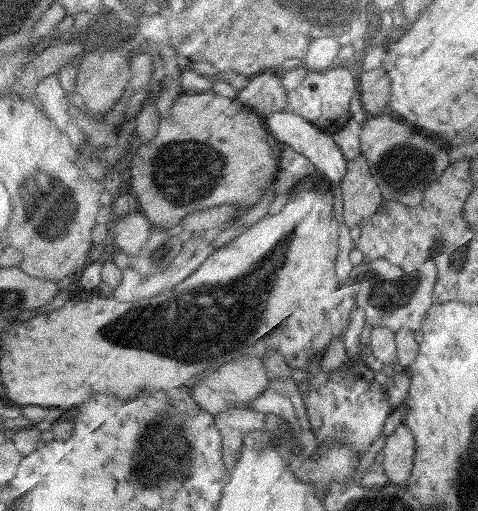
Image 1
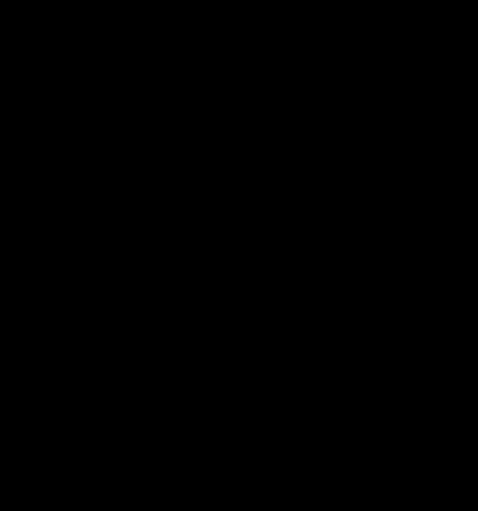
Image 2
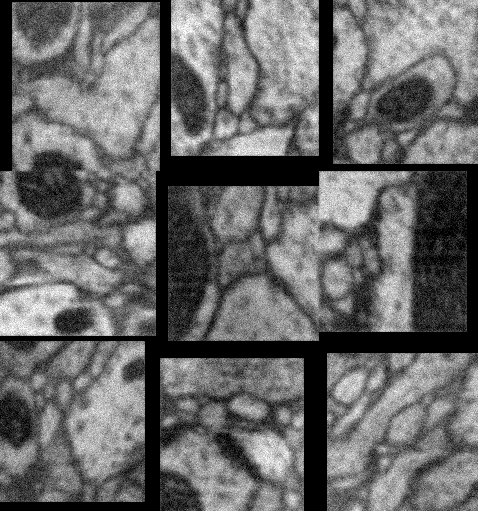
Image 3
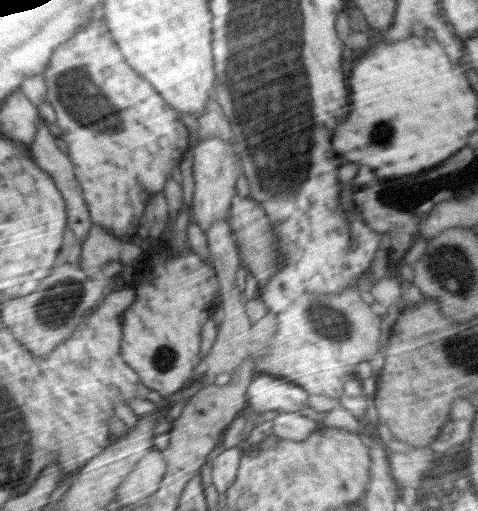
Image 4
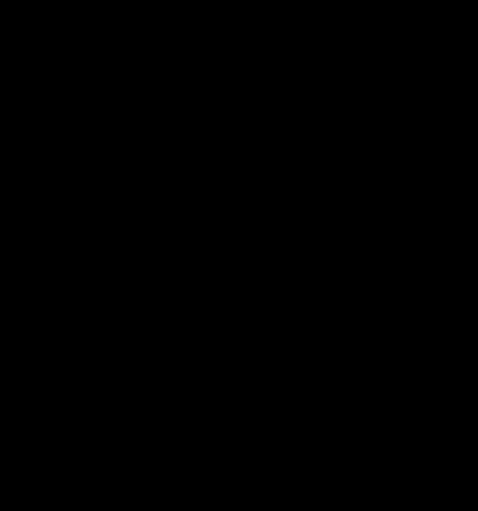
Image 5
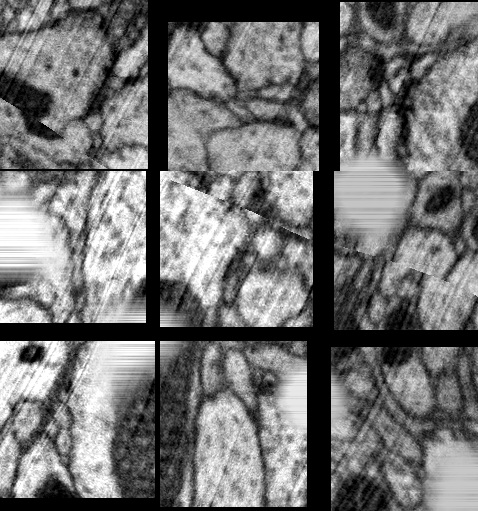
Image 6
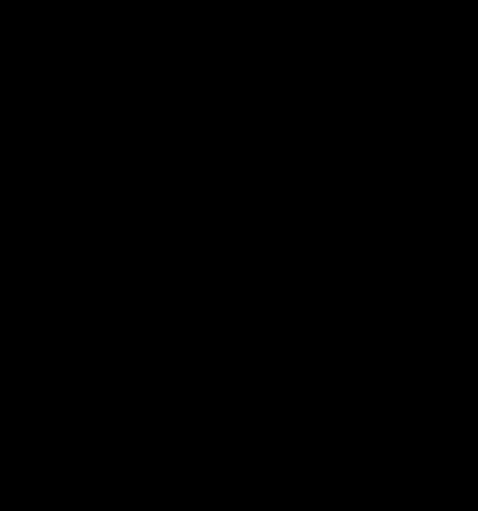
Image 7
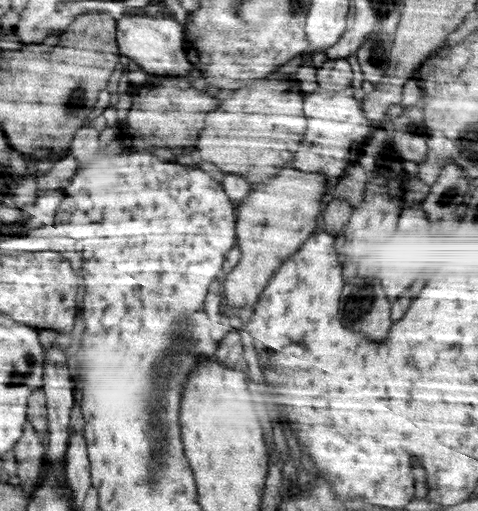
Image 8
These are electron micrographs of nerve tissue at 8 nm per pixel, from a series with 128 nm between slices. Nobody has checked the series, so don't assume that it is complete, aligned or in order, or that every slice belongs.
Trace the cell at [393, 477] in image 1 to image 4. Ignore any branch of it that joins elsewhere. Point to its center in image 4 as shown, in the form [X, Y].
[47, 154]

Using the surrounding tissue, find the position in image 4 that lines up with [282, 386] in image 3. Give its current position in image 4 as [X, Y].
[262, 447]

